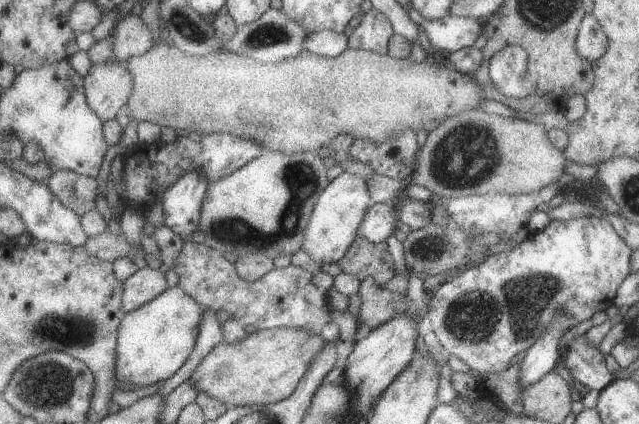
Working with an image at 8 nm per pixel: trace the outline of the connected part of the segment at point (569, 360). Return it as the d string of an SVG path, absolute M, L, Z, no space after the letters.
M584 335L575 337L562 350L560 361L571 373L573 381L589 389L601 391L614 380L605 365L603 355L585 339Z

